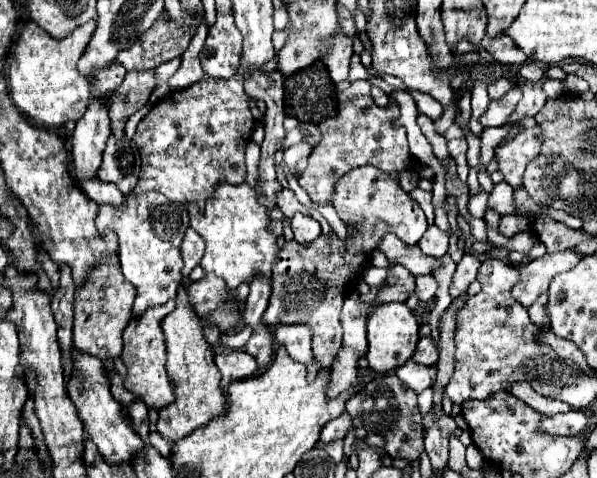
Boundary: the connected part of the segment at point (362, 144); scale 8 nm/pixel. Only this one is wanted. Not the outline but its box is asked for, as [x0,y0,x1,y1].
[298,80,418,206]

